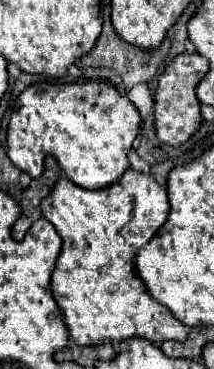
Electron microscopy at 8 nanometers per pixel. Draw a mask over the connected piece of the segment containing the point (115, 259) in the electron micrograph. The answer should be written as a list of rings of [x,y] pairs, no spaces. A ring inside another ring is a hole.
[[[129,168],[119,182],[103,190],[85,190],[67,180],[67,176],[61,176],[51,196],[41,202],[41,210],[63,238],[63,248],[51,276],[51,290],[53,298],[65,314],[65,322],[73,342],[77,342],[79,346],[99,346],[105,342],[113,344],[137,336],[153,344],[161,344],[165,340],[183,342],[187,338],[189,328],[173,318],[173,314],[163,304],[151,298],[147,286],[135,270],[135,256],[139,248],[153,238],[153,234],[169,216],[167,190],[159,186],[151,174],[141,174]]]

